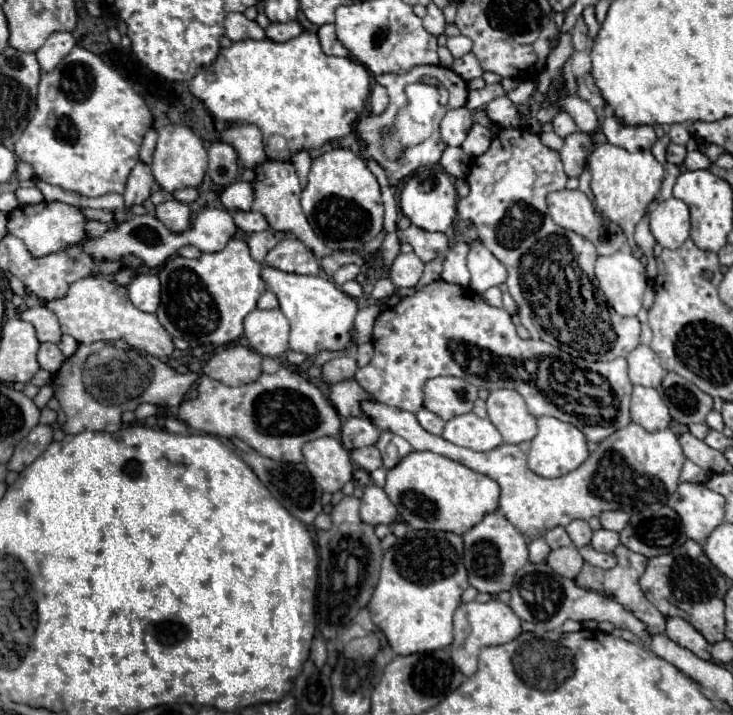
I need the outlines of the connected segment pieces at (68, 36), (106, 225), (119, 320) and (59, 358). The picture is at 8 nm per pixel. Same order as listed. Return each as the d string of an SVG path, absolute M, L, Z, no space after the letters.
M54 33L48 37L48 41L36 51L36 59L40 63L40 69L44 73L52 71L76 45L76 39L72 33Z
M88 219L84 229L86 229L88 237L102 237L106 231L116 229L116 225L118 225L116 219L112 219L112 221L94 221L94 219Z
M86 277L86 279L80 279L78 283L72 283L66 297L46 303L46 307L50 307L58 315L62 331L66 335L72 335L78 343L90 345L94 341L122 339L130 347L142 349L158 359L170 357L174 351L170 333L162 327L162 323L156 319L156 315L138 311L130 303L126 291L128 291L126 287L114 283L114 279L110 279L110 277L102 277L102 279Z
M42 343L38 349L38 363L44 371L56 373L62 367L64 359L66 357L62 355L62 351L58 351L58 347L54 343Z

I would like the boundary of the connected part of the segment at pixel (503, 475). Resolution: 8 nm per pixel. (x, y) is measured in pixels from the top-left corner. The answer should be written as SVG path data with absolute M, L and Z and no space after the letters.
M366 401L362 411L372 419L380 429L388 429L404 437L416 451L432 451L444 455L452 461L458 461L482 475L488 475L500 485L500 511L504 517L526 537L536 539L556 525L566 527L574 519L588 521L602 511L620 509L626 513L642 511L642 499L646 509L664 507L670 495L676 491L680 481L680 469L686 461L678 437L670 429L646 431L644 427L630 423L624 429L614 431L606 437L598 449L572 473L556 479L544 479L532 473L526 465L526 453L518 445L500 445L494 451L478 453L464 447L458 447L444 437L428 433L416 419L414 413Z

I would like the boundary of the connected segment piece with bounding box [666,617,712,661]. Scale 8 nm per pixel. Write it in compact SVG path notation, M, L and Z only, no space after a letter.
M678 617L668 619L666 635L668 635L674 643L678 643L680 647L690 649L696 657L700 657L700 659L704 659L704 661L712 661L708 641L706 641L698 631L694 631L694 627L690 627L690 623L686 623L684 619L678 619Z

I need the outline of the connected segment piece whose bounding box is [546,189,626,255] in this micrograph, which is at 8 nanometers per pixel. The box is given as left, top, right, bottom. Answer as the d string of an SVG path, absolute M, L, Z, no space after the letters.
M568 189L554 191L554 193L546 195L546 201L548 201L548 209L550 209L550 215L552 215L554 223L582 235L588 241L592 241L600 255L612 255L614 251L620 251L626 245L624 231L616 223L610 223L610 219L598 217L594 213L594 207L592 207L590 199L582 191L578 191L578 189L574 189L574 191L568 191Z

